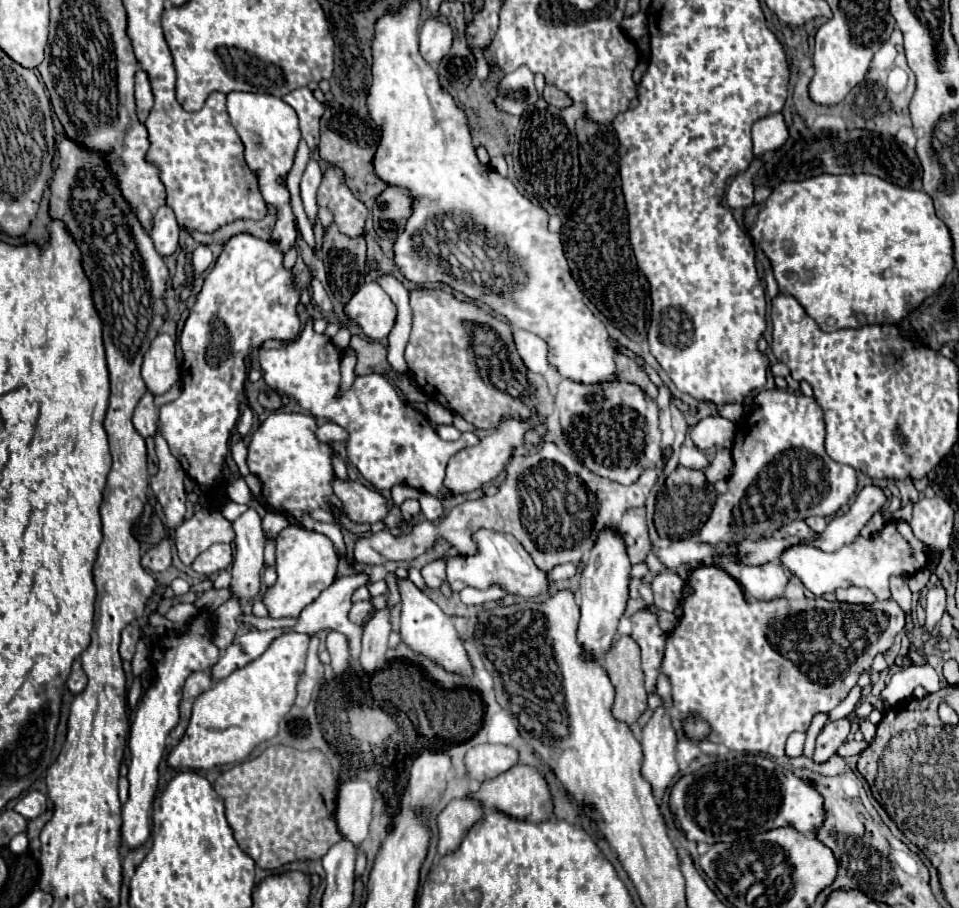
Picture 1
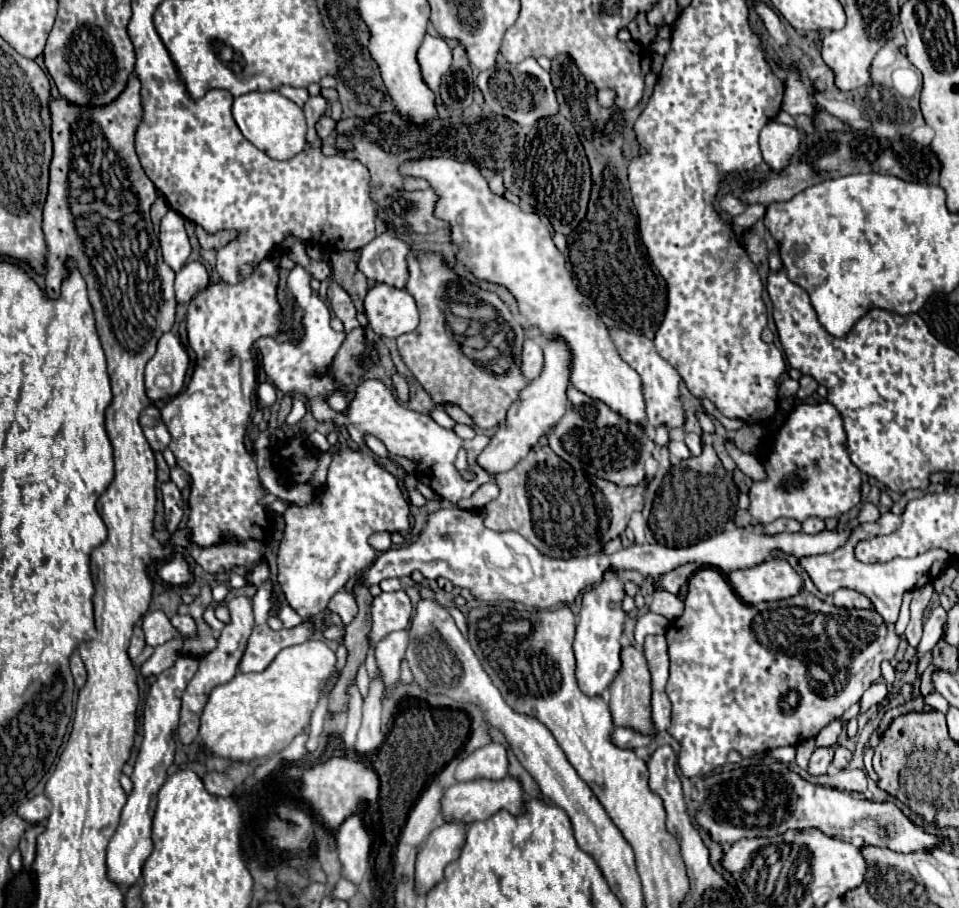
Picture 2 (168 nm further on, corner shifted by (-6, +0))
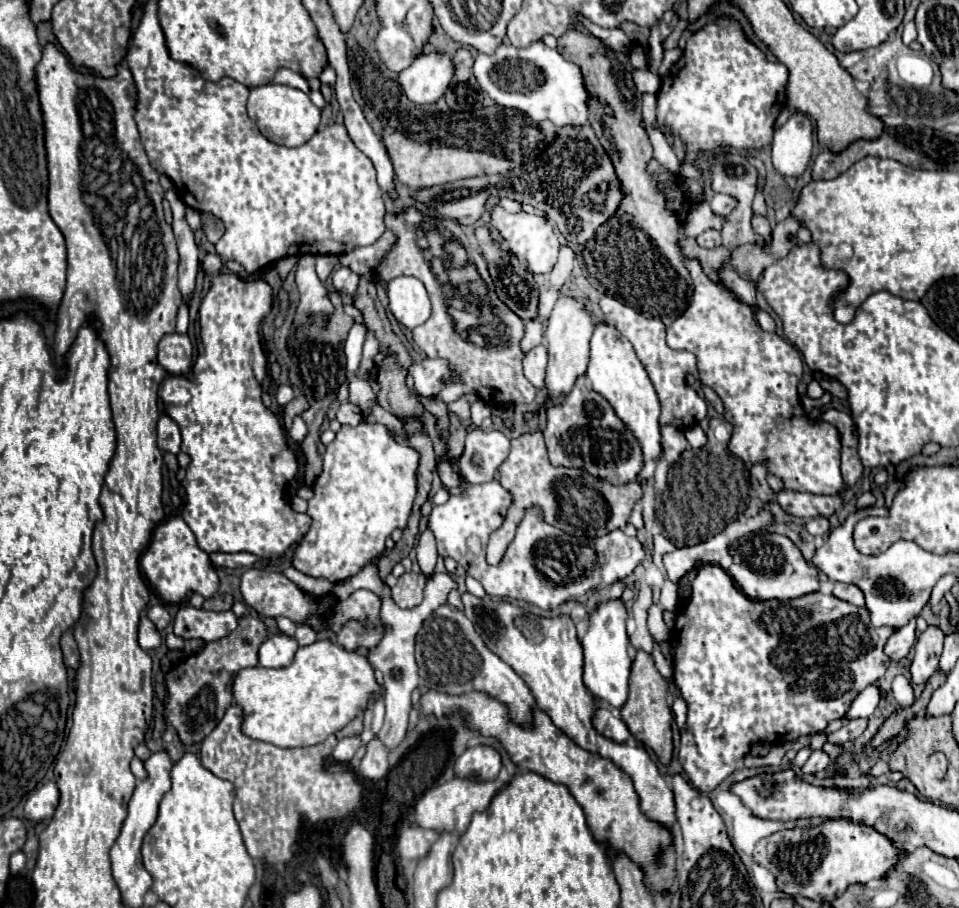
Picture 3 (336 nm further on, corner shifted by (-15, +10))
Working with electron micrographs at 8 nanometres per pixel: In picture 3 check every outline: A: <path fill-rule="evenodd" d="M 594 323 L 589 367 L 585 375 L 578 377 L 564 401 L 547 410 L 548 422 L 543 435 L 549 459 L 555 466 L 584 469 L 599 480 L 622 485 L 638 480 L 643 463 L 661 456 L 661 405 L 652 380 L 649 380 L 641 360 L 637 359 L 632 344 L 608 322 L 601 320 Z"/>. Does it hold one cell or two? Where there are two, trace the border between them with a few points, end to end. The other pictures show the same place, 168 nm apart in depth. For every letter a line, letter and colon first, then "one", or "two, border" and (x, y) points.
A: two, border (585, 375), (586, 382), (607, 401), (636, 439), (644, 461)

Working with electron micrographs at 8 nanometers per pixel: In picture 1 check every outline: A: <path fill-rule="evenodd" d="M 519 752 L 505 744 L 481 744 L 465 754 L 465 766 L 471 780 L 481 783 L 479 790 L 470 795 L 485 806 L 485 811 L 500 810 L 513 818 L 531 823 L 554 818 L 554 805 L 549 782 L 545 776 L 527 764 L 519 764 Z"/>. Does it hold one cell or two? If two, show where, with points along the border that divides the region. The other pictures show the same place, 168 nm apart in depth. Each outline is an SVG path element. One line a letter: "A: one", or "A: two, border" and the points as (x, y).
A: two, border (517, 763), (492, 779), (483, 782)

